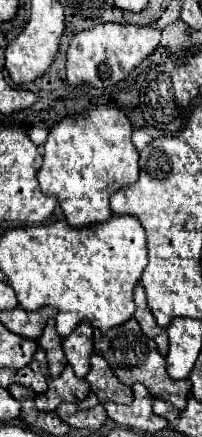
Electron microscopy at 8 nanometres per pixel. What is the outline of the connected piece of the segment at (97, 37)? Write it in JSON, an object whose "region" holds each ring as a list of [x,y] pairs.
{"region":[[[105,23],[87,31],[79,31],[67,49],[67,83],[73,87],[91,85],[97,89],[107,89],[111,85],[117,85],[123,79],[127,79],[127,75],[143,59],[155,53],[155,49],[159,47],[159,39],[161,31],[139,25]]]}

